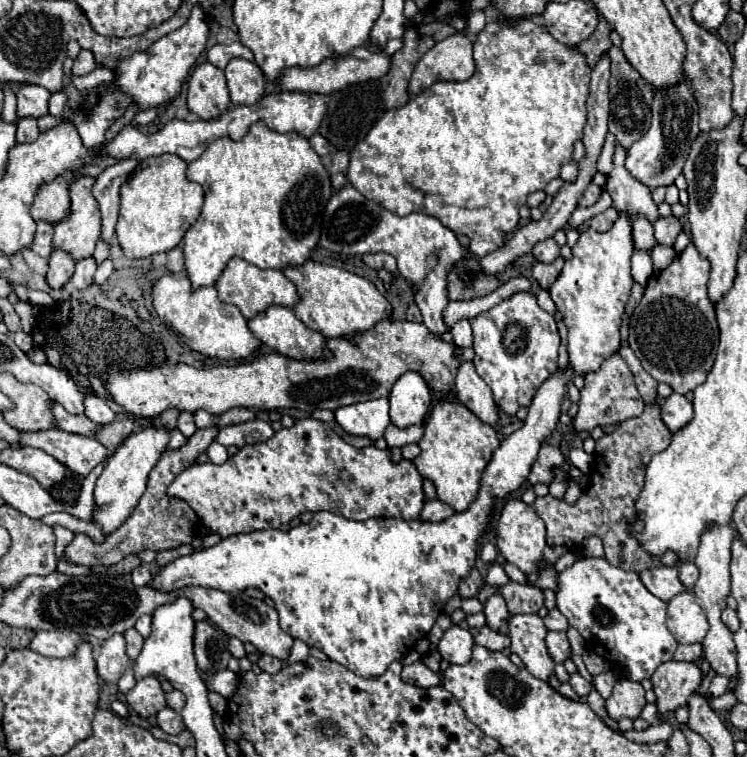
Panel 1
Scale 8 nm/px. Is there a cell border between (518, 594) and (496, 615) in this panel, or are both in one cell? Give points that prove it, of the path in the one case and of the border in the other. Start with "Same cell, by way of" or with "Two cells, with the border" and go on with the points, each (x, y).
Two cells, with the border (484, 604), (491, 595), (499, 593), (505, 600), (507, 609), (512, 616)

